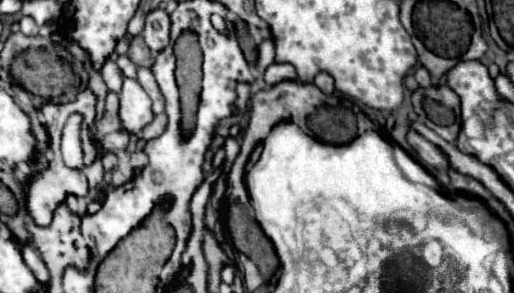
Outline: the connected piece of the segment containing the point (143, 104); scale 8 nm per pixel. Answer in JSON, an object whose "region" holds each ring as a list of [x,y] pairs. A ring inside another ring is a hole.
{"region":[[[123,77],[119,101],[119,119],[125,131],[139,133],[147,123],[151,123],[151,99],[135,79]]]}

